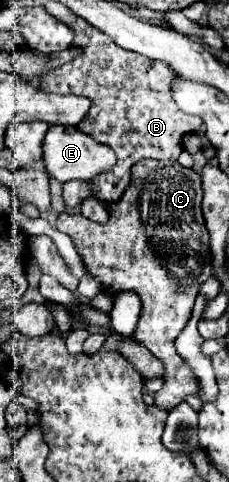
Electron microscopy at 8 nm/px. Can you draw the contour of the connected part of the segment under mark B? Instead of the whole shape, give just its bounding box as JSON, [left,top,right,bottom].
[39,27,203,207]

